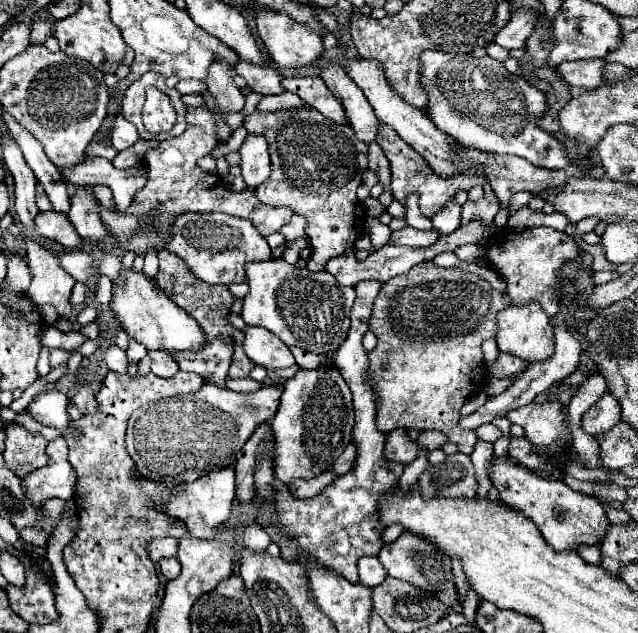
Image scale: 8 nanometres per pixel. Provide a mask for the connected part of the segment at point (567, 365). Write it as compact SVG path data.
M562 326L556 330L556 352L550 360L546 362L536 362L536 364L530 364L528 370L518 378L518 382L514 382L506 392L494 396L494 398L488 398L486 404L482 408L478 408L474 414L466 416L466 418L460 418L460 428L466 428L466 430L476 430L480 424L486 424L486 422L492 422L494 418L498 416L506 416L510 410L516 410L520 406L526 406L530 404L540 392L548 390L552 384L564 380L566 376L570 376L574 370L576 370L576 364L578 364L578 356L580 356L580 342L568 332L564 330Z

